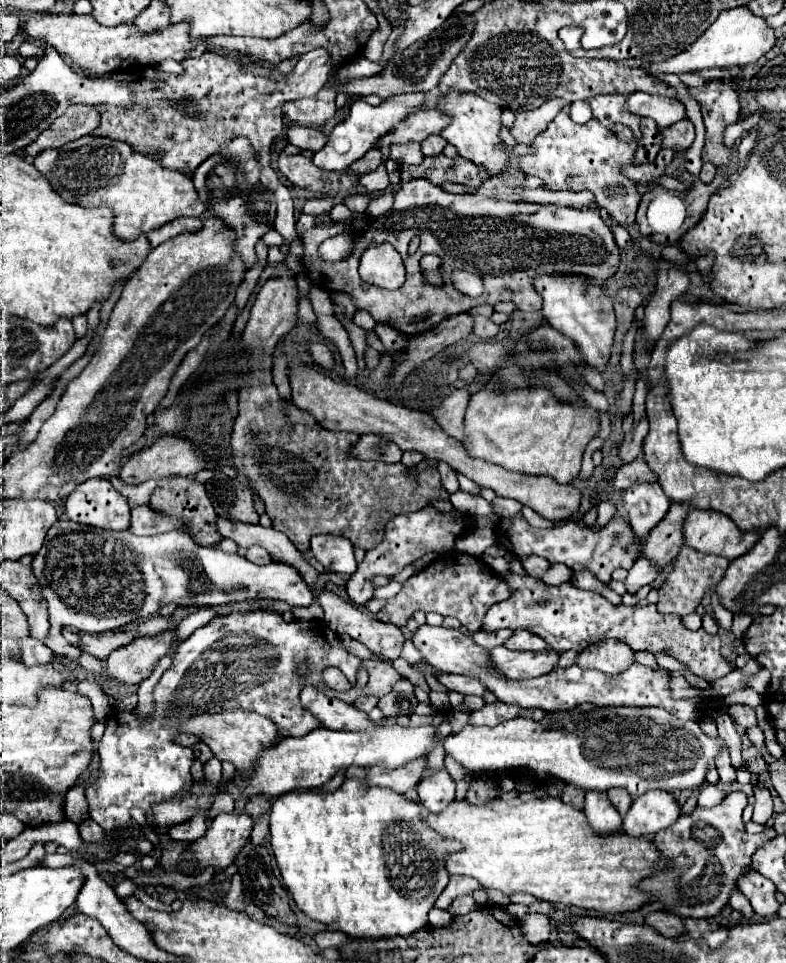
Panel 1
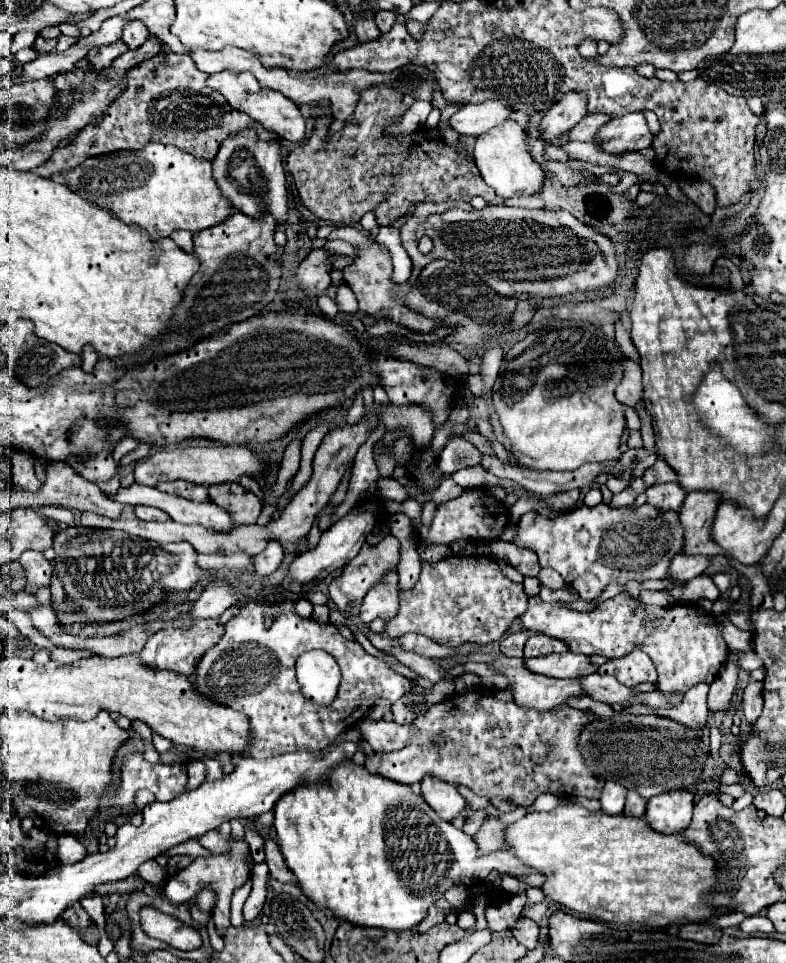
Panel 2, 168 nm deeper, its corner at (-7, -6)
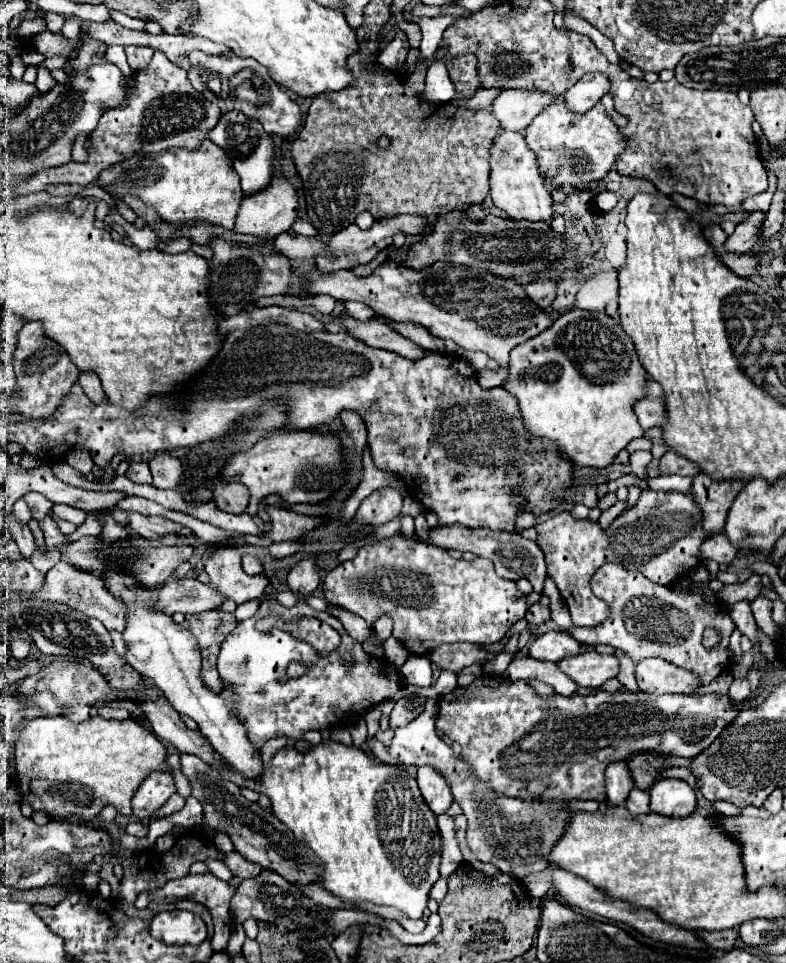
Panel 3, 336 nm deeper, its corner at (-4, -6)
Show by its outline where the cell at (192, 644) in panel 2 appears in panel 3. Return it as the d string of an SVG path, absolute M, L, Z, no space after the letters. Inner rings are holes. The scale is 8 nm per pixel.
M203 611L193 615L175 613L171 617L181 627L193 631L201 651L201 679L213 693L221 693L223 683L217 675L215 659L219 655L221 643L235 629L237 619L231 613L219 613L219 611Z

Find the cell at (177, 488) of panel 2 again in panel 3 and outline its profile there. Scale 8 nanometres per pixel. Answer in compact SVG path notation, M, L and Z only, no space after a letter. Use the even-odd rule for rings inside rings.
M159 453L149 461L153 473L153 487L157 489L177 489L181 487L181 463L167 453Z

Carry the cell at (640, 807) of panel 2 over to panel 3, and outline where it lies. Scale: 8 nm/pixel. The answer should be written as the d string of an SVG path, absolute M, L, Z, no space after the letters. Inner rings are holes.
M633 789L625 801L625 807L629 809L629 813L633 815L641 815L641 813L649 813L649 793L641 791L641 789Z

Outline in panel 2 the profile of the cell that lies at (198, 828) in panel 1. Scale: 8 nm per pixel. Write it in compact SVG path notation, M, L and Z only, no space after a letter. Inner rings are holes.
M222 823L218 829L208 831L204 837L198 839L200 845L210 849L212 853L226 855L230 851L230 823Z

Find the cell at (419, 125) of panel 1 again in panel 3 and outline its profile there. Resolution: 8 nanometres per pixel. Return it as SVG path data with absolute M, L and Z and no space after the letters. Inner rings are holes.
M509 89L495 97L491 113L501 123L501 129L523 131L533 121L533 117L553 101L555 101L553 95Z

